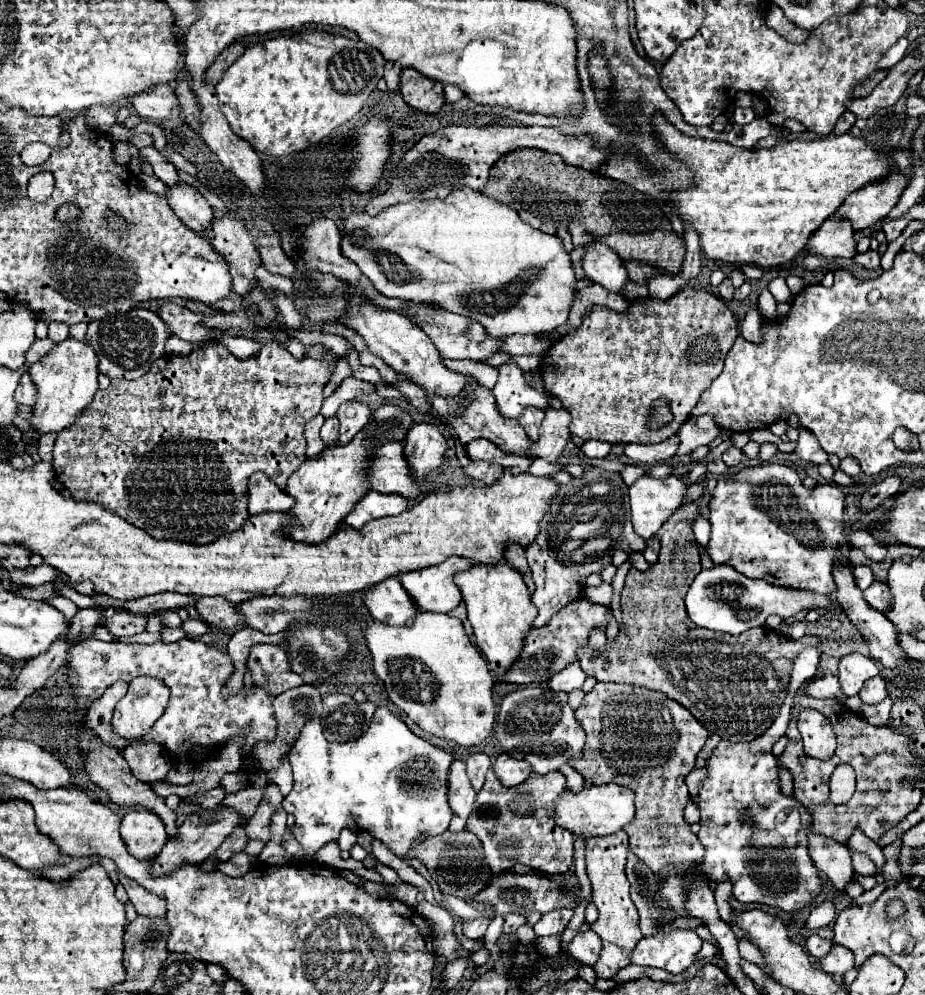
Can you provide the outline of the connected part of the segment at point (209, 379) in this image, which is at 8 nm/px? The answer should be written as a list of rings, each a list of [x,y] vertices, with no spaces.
[[[208,340],[208,344],[204,348],[198,348],[194,352],[190,352],[188,356],[162,356],[158,358],[150,372],[134,382],[128,380],[116,380],[112,386],[112,390],[98,390],[94,400],[76,416],[74,424],[70,424],[68,428],[64,428],[54,444],[54,452],[52,452],[52,466],[56,472],[56,478],[64,484],[64,488],[70,490],[72,498],[78,502],[96,502],[102,508],[106,508],[108,512],[118,514],[120,518],[124,518],[128,524],[138,526],[142,530],[146,530],[152,538],[158,540],[176,540],[176,542],[188,542],[188,544],[210,544],[226,534],[236,532],[238,528],[244,526],[246,518],[250,518],[248,514],[248,478],[254,472],[264,472],[270,480],[274,480],[274,484],[278,488],[284,488],[288,478],[298,470],[298,466],[306,460],[306,438],[304,438],[304,428],[306,424],[318,416],[320,406],[322,406],[322,388],[326,386],[326,382],[330,380],[330,370],[328,364],[332,364],[334,358],[330,358],[330,354],[320,362],[314,358],[304,358],[304,360],[296,360],[282,344],[278,344],[276,340],[262,344],[260,352],[256,356],[250,356],[248,360],[240,360],[236,358],[224,344],[216,342],[216,340]]]

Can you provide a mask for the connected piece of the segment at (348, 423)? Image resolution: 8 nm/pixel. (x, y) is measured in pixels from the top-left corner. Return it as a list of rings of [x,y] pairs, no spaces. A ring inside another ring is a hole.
[[[348,400],[338,408],[336,416],[340,420],[340,438],[336,444],[346,444],[368,422],[370,408],[362,400]]]

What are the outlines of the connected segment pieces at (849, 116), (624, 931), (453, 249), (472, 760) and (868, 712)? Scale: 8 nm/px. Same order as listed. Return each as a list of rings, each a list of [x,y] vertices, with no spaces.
[[[846,110],[846,116],[842,116],[842,120],[838,120],[838,124],[834,126],[834,134],[846,134],[856,122],[856,114],[852,114],[850,110]]]
[[[618,830],[608,836],[590,836],[586,842],[586,872],[592,882],[592,902],[598,908],[598,920],[590,924],[590,930],[594,930],[604,944],[594,970],[598,978],[612,978],[616,970],[628,966],[630,952],[634,944],[642,938],[638,926],[638,912],[634,902],[630,900],[630,884],[624,872],[626,854],[628,854],[628,836],[624,830]]]
[[[468,186],[456,188],[446,200],[412,200],[406,204],[396,204],[390,206],[386,210],[382,210],[378,216],[368,216],[364,212],[360,214],[352,214],[346,222],[344,222],[344,230],[342,230],[342,252],[346,258],[350,258],[352,262],[358,264],[358,268],[370,278],[370,282],[384,294],[390,298],[402,298],[402,300],[412,300],[412,302],[424,302],[424,304],[436,304],[442,306],[448,312],[454,314],[462,314],[470,320],[476,320],[480,324],[484,324],[484,328],[490,332],[490,336],[494,338],[504,338],[504,336],[512,336],[512,334],[548,334],[558,326],[566,326],[570,320],[570,310],[576,298],[576,274],[574,274],[574,266],[570,260],[570,254],[564,250],[562,240],[554,234],[546,234],[542,230],[534,230],[530,224],[522,222],[518,218],[518,212],[514,212],[512,208],[506,208],[504,204],[498,204],[496,200],[484,196],[482,192],[476,192]]]
[[[472,754],[468,760],[466,760],[466,772],[468,772],[468,778],[472,782],[472,788],[478,792],[484,784],[484,778],[486,778],[486,772],[488,768],[492,766],[492,760],[490,756],[486,754]]]
[[[886,697],[886,700],[880,702],[880,704],[862,706],[860,714],[862,714],[862,718],[866,718],[866,720],[868,720],[870,724],[874,724],[874,726],[886,726],[886,724],[888,724],[888,714],[890,714],[892,705],[892,698]]]

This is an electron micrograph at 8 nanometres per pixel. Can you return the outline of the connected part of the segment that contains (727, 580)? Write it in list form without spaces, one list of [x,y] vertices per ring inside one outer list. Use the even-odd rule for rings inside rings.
[[[718,564],[710,570],[702,570],[694,582],[690,584],[688,596],[688,616],[694,624],[700,628],[710,628],[726,634],[740,634],[754,626],[764,626],[764,620],[770,614],[780,616],[782,620],[794,618],[802,610],[828,610],[830,608],[830,596],[810,592],[810,590],[796,590],[796,588],[782,588],[774,584],[766,584],[766,580],[752,580],[740,572],[736,572],[732,566]],[[724,586],[732,588],[732,594],[724,596]],[[740,612],[748,614],[748,620],[740,618]]]

